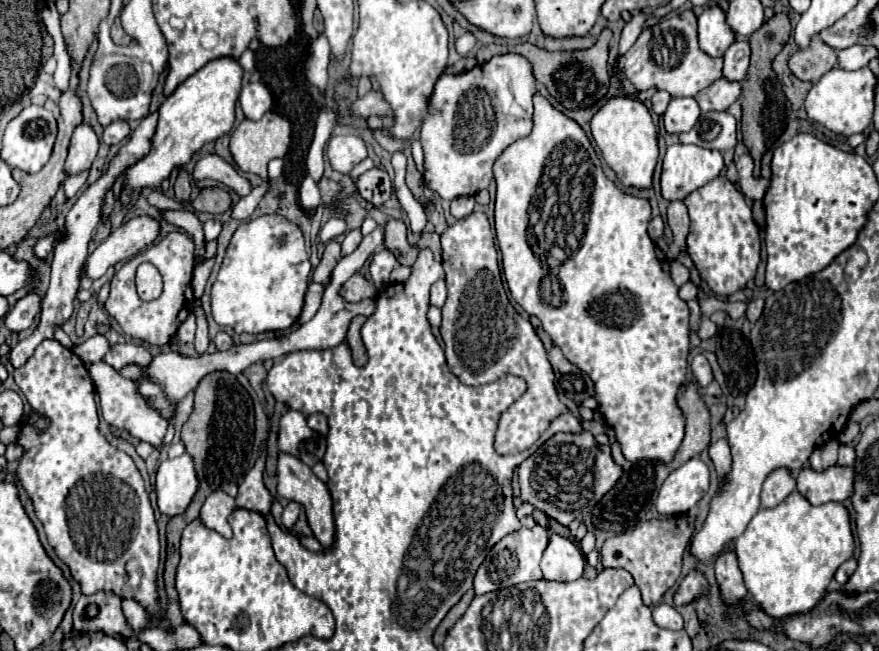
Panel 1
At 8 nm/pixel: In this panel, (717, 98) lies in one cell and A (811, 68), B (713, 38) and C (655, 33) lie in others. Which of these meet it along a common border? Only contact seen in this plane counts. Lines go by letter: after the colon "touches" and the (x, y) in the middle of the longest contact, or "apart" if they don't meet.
A: apart
B: apart
C: touches (709, 84)

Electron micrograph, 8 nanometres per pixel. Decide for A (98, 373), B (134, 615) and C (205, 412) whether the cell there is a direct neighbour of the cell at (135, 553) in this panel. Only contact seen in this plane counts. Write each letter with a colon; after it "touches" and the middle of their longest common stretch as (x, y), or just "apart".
A: touches (91, 379)
B: touches (138, 603)
C: touches (168, 620)

